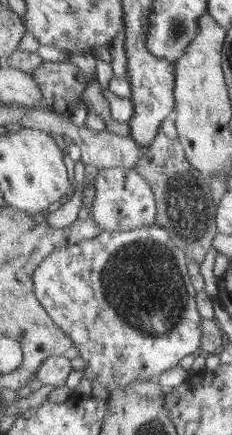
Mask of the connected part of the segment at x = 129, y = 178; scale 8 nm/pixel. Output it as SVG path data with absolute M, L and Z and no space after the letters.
M117 166L113 169L99 170L95 177L95 203L93 216L104 232L134 231L154 225L157 203L147 179L134 169Z

